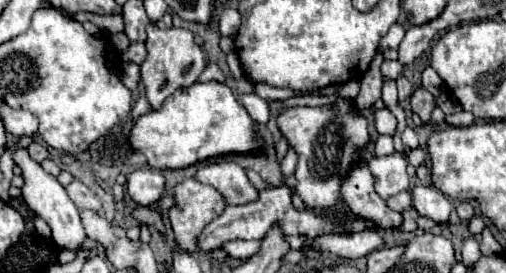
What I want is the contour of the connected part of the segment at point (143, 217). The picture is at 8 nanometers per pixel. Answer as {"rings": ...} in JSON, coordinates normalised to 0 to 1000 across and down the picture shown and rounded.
{"rings":[[[277,758],[261,780],[281,824],[292,824],[292,832],[304,832],[312,846],[324,846],[324,824],[320,824],[320,802],[316,802],[316,773],[308,758]]]}

